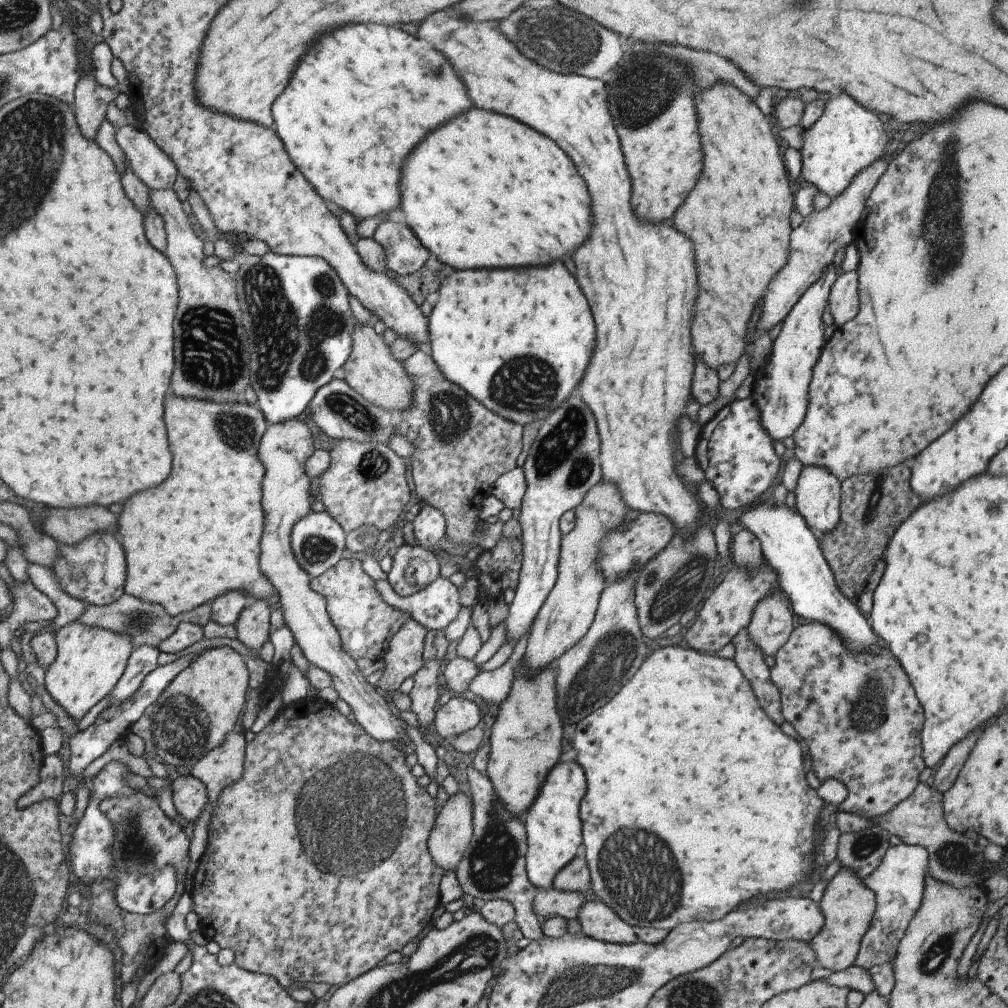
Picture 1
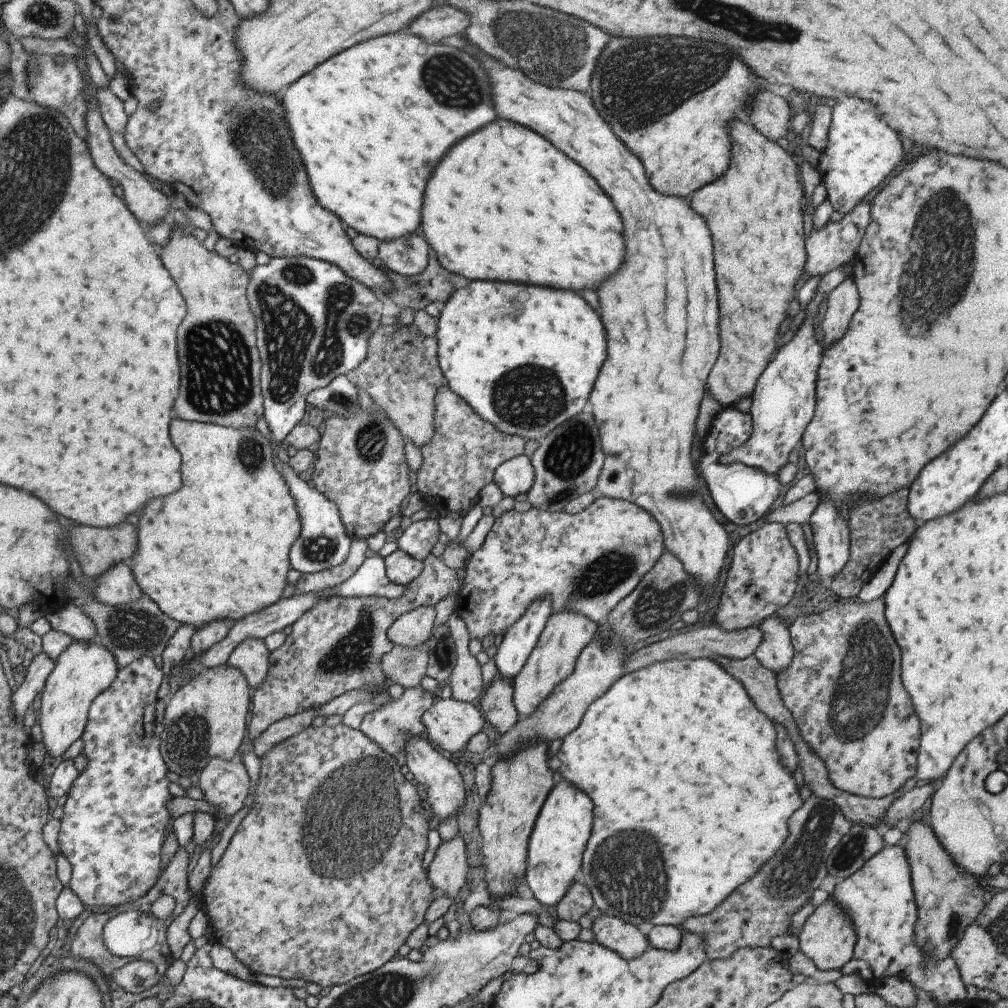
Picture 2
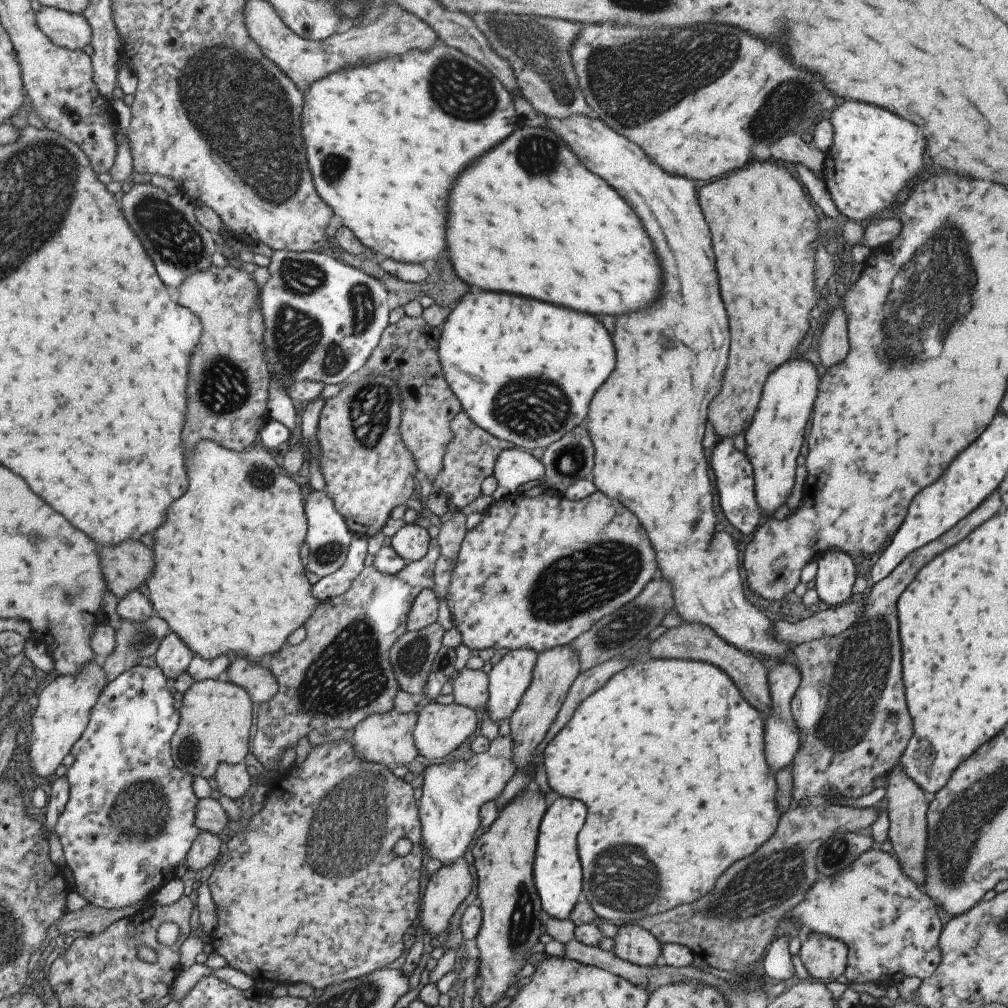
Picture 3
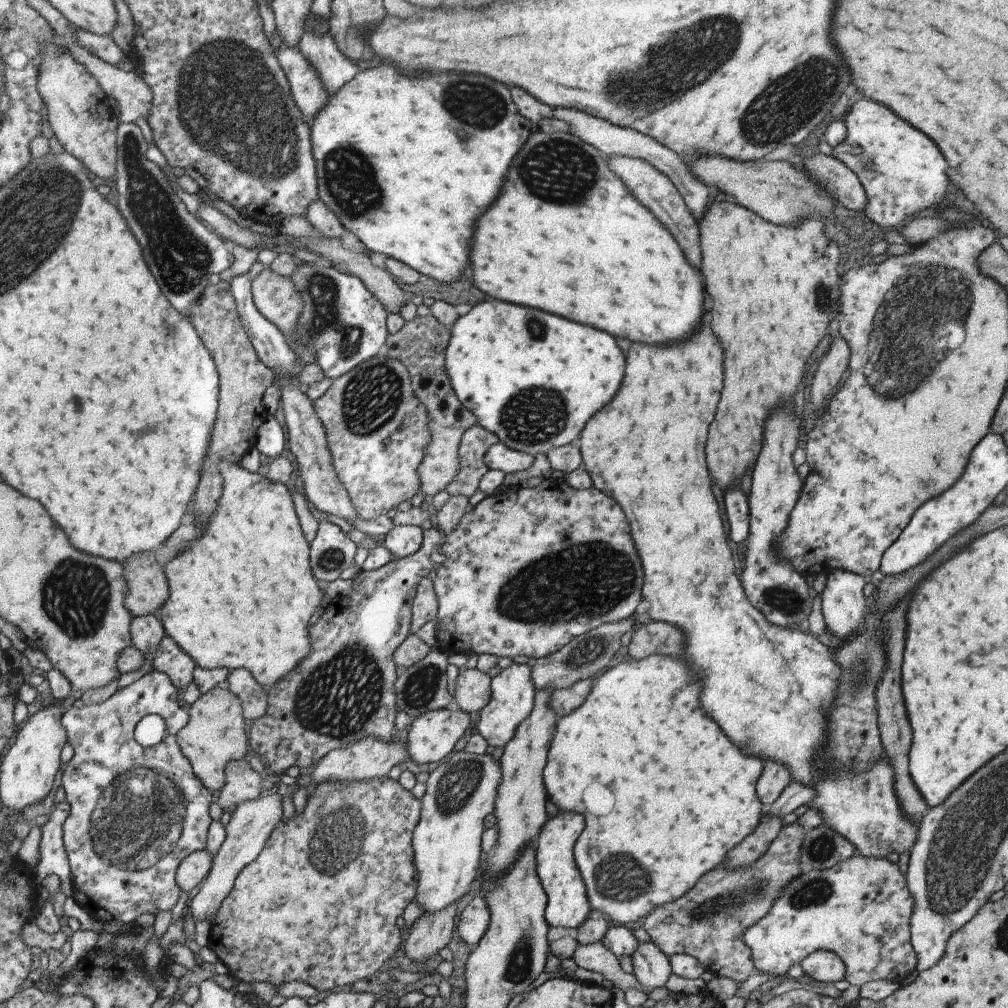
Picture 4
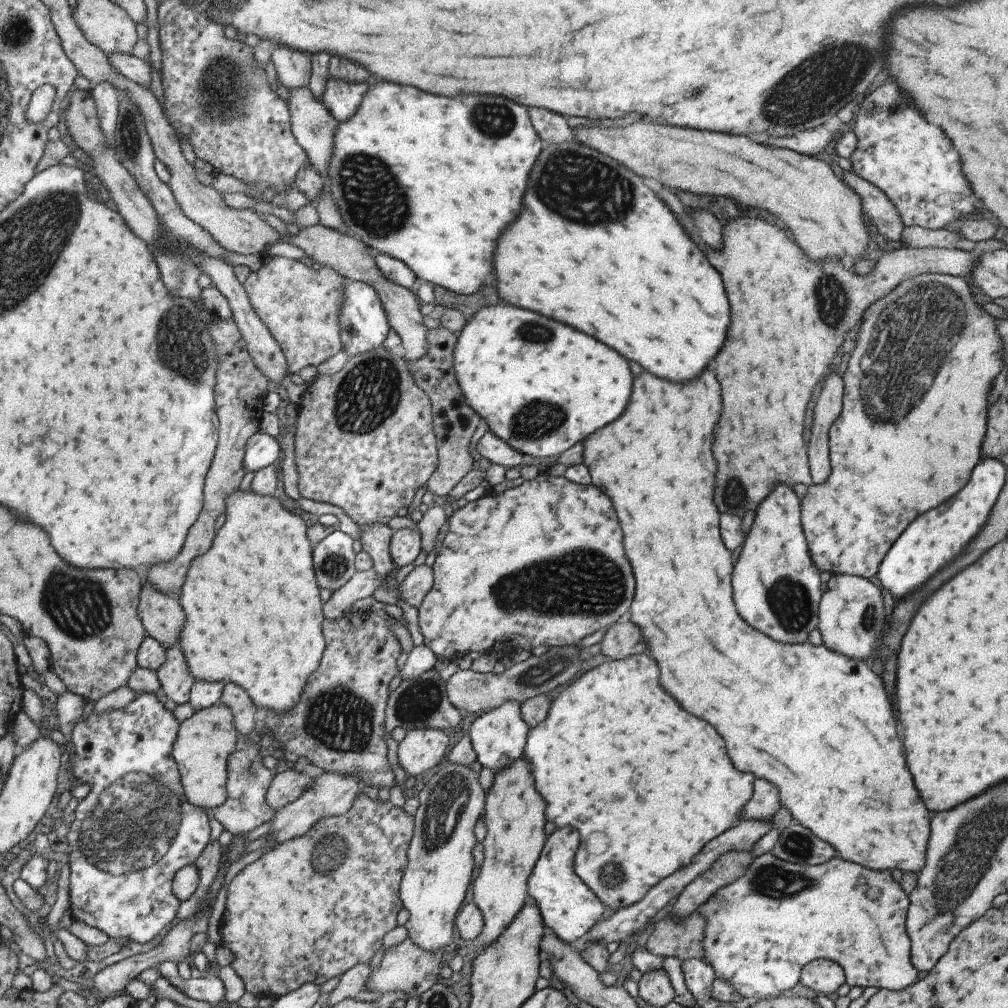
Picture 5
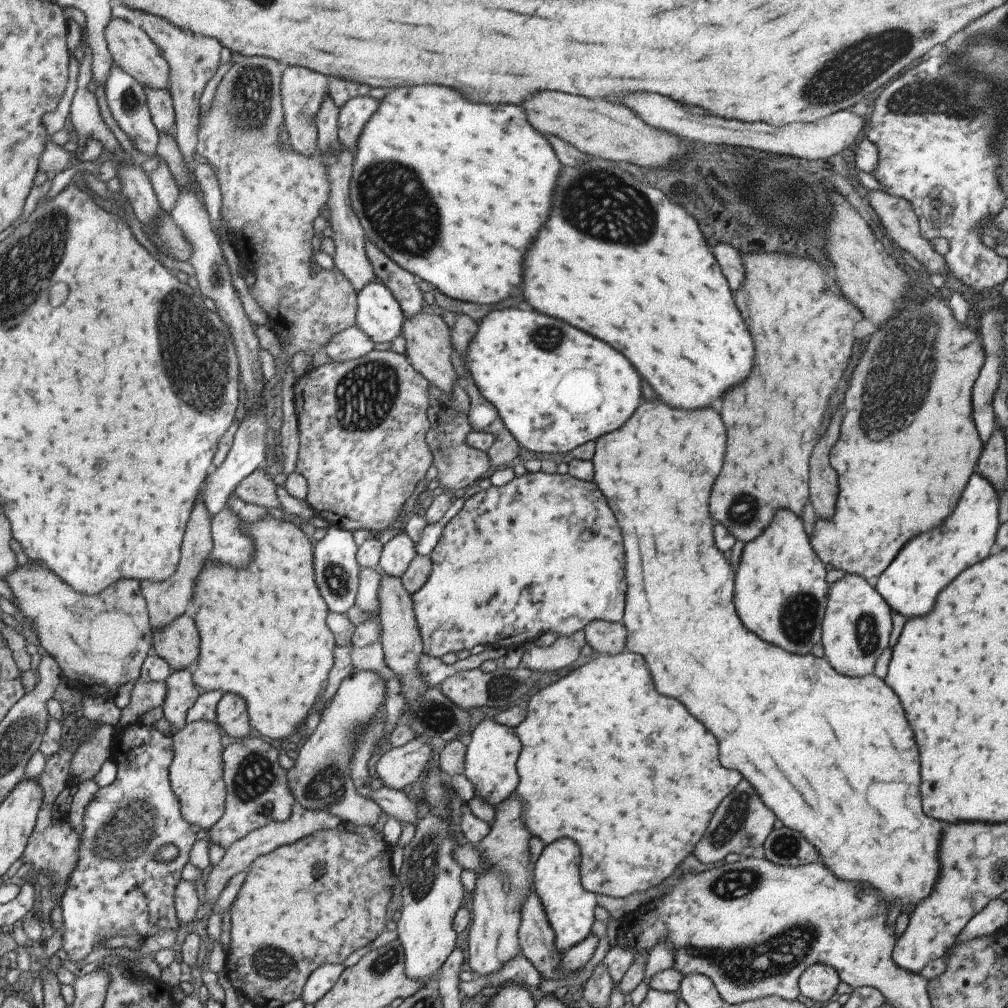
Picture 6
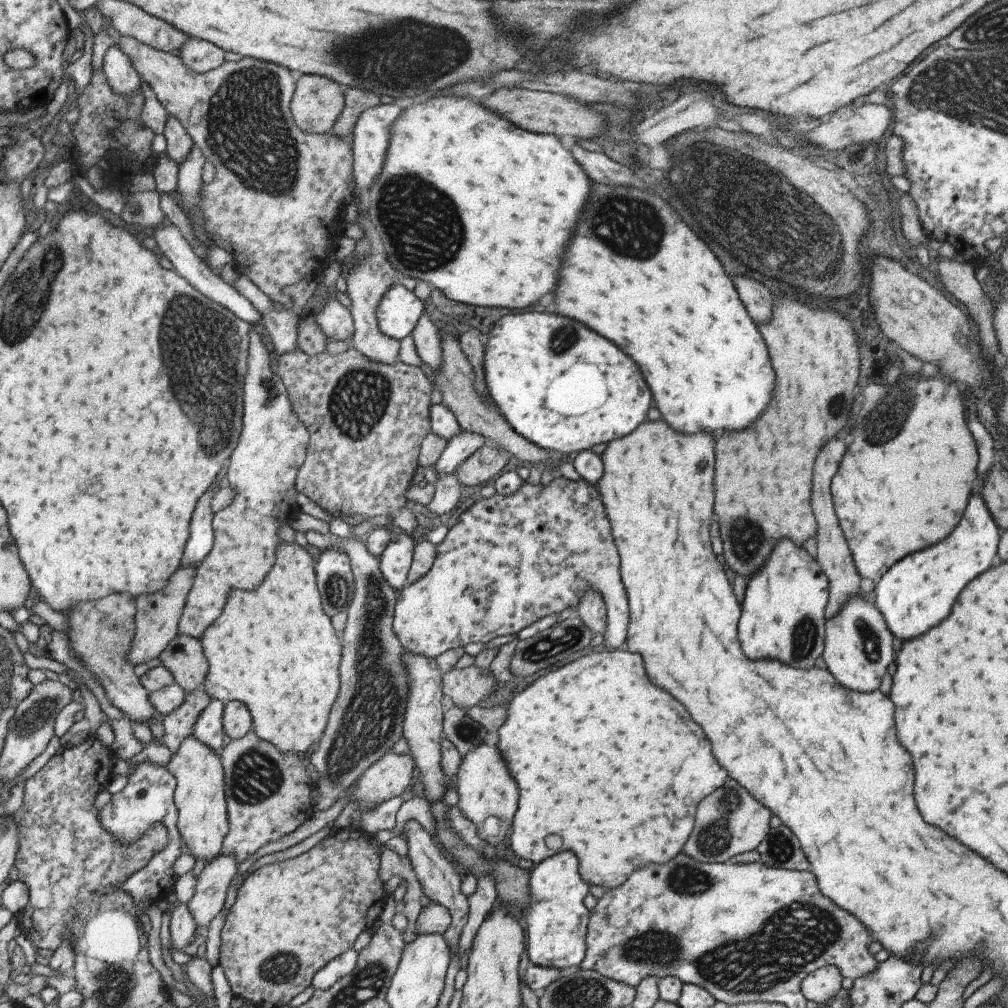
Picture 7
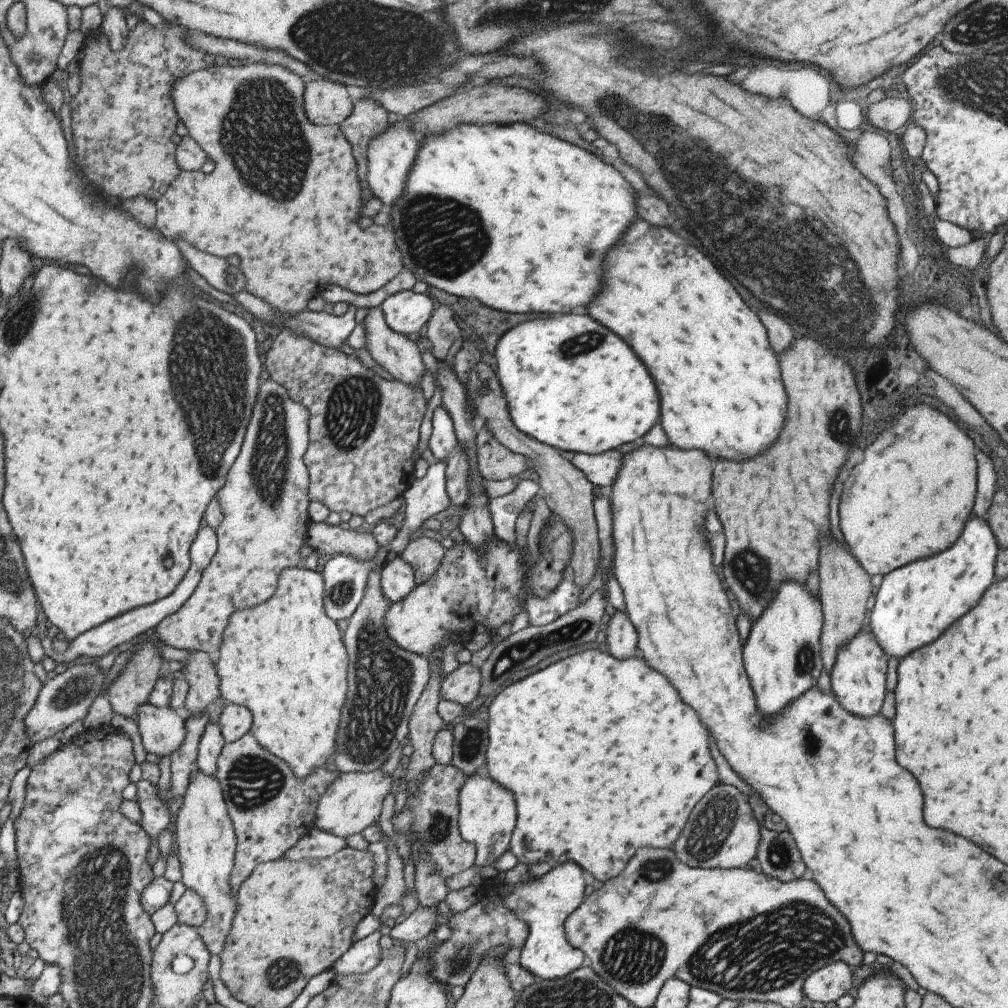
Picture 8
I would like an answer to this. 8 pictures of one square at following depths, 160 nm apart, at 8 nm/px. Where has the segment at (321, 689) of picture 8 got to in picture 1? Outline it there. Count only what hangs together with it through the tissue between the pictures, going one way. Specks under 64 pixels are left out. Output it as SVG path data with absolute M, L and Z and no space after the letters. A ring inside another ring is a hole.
M173 394L165 396L163 408L165 408L165 428L167 428L169 450L171 450L171 456L173 456L171 472L157 488L149 488L149 490L131 494L125 500L125 504L121 506L121 514L119 514L119 528L117 528L117 532L121 536L119 542L124 550L126 564L123 585L124 594L148 603L158 604L165 609L165 612L170 617L189 612L200 604L209 604L216 596L222 595L223 592L245 591L249 598L274 599L275 590L273 590L270 582L258 568L259 541L262 533L262 520L264 519L264 514L260 507L260 482L264 468L260 460L257 460L256 450L259 439L267 428L264 414L257 406L248 404L243 399L232 403L214 403L205 399L191 400L191 398L181 398L181 396L173 396Z

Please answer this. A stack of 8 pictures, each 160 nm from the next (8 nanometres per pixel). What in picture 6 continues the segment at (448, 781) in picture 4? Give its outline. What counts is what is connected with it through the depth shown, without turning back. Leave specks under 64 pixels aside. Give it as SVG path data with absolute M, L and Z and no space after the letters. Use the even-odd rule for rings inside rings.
M445 780L444 790L448 801L448 817L444 819L435 811L427 811L424 806L424 814L420 814L414 826L413 837L409 844L401 848L397 853L396 875L398 884L401 886L400 897L402 906L399 911L400 918L396 922L398 941L404 950L404 971L412 979L420 980L422 986L429 982L434 983L439 967L455 948L457 933L453 930L452 920L455 913L460 909L463 888L459 881L462 866L453 858L452 849L460 847L468 842L460 829L460 816L467 802L461 799L456 790Z

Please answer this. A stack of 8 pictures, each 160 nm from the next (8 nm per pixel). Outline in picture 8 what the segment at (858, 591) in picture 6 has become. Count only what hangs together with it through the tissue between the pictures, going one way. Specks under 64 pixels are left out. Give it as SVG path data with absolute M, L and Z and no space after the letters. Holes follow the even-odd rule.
M870 630L857 631L849 640L837 647L829 674L830 690L847 712L860 717L870 717L879 713L886 693L887 660L888 656L880 649L879 643Z

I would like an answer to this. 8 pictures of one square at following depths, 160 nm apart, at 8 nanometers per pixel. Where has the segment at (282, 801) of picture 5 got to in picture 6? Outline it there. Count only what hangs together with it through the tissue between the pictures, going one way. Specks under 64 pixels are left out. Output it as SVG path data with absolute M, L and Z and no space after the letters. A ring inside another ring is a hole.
M353 668L352 672L344 677L332 699L327 702L328 706L320 714L319 723L310 736L302 744L298 751L298 756L293 761L293 766L285 770L286 785L302 807L306 809L327 809L341 821L349 821L356 825L373 825L379 818L380 808L375 804L374 800L361 796L354 787L349 776L348 762L351 758L351 751L354 749L352 740L360 735L360 730L368 723L371 718L374 719L373 712L378 710L378 706L384 706L384 683L375 674L374 671L357 670Z

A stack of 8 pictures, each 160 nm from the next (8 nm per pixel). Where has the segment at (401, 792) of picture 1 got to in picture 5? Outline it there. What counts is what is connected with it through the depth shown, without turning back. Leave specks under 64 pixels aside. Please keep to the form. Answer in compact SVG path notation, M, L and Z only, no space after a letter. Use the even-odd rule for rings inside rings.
M361 790L353 799L347 812L342 815L323 817L315 821L310 829L298 837L293 837L278 845L267 849L257 860L245 865L227 884L225 902L220 916L219 930L220 941L233 954L229 966L244 984L244 989L258 996L273 994L274 998L299 988L303 983L320 985L331 978L339 978L357 962L368 963L373 954L382 945L381 939L389 930L395 928L395 916L401 910L402 904L398 897L398 888L402 879L403 869L406 864L406 850L414 827L414 816L404 812L401 807L395 807L389 799L383 801L371 791Z

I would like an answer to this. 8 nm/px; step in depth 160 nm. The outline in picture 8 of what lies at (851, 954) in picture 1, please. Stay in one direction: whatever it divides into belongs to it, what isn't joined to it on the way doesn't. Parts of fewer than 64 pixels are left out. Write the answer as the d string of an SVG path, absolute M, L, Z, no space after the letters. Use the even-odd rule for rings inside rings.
M833 961L810 973L802 984L802 995L823 1004L835 1002L849 990L851 974L843 961Z

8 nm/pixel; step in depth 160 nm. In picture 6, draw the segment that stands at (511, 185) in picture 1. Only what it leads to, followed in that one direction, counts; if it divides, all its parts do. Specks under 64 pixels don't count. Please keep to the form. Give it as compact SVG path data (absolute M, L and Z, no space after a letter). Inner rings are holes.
M590 155L585 156L584 162L580 162L574 167L561 165L559 169L559 176L555 180L557 184L553 188L555 192L551 194L553 198L551 198L551 208L549 208L551 212L547 218L547 226L543 224L543 232L539 232L539 236L535 236L531 250L527 248L527 256L523 256L523 260L525 260L523 262L523 266L525 266L523 280L525 282L521 288L523 300L535 312L559 318L559 320L591 334L591 336L603 340L605 344L611 344L611 348L621 352L633 364L633 368L639 372L639 376L647 380L647 384L655 390L655 394L661 398L661 402L673 406L673 408L689 408L689 410L697 408L697 406L709 406L709 402L715 400L717 396L721 396L725 392L725 388L733 388L735 384L745 380L745 376L751 370L753 344L751 344L751 338L739 318L735 304L733 304L731 290L727 288L727 282L725 282L723 274L719 272L717 262L713 260L711 252L707 250L695 220L683 208L670 201L659 189L632 177L621 168L620 164Z

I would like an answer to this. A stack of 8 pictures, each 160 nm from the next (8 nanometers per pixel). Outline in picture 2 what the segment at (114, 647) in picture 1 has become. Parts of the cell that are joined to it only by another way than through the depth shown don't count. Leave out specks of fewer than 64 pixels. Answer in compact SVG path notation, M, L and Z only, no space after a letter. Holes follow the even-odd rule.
M96 640L73 641L67 643L65 650L55 661L55 670L46 680L41 694L42 707L38 712L38 722L43 732L43 743L51 756L61 756L72 742L82 736L89 720L90 704L118 676L115 657Z

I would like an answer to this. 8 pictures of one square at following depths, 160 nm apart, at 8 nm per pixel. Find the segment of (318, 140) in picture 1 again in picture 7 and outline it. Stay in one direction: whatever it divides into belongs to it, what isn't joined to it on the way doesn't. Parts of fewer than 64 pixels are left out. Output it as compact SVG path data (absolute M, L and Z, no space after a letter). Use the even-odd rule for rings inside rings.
M437 96L437 98L433 98L433 102L425 100L425 102L417 102L417 104L403 109L399 113L398 119L390 124L390 139L386 146L385 159L383 159L380 173L376 176L374 183L371 183L370 187L363 192L367 224L373 232L378 248L387 257L389 264L397 272L401 272L404 277L423 280L431 288L440 290L449 300L458 303L480 307L493 307L497 304L499 308L523 310L525 306L537 302L537 298L541 294L551 294L555 280L557 280L561 250L571 236L571 228L577 220L579 208L583 206L583 202L589 194L589 182L591 182L590 179L587 180L588 176L575 162L562 142L553 135L541 136L541 134L519 130L519 128L511 126L511 122L495 116L481 104L467 100L467 98ZM447 194L449 194L449 216L451 216L451 226L453 226L453 236L449 236L449 240L453 240L453 244L457 244L451 258L447 258L447 254L449 254L449 250L447 250Z

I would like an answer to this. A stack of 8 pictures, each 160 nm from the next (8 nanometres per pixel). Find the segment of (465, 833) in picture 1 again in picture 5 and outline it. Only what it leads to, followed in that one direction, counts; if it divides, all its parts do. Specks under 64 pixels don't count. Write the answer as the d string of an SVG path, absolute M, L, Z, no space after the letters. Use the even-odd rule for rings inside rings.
M406 938L398 946L395 946L381 957L379 968L370 972L371 977L366 986L379 994L399 990L405 992L407 998L419 996L435 983L436 975L442 964L442 951L441 949L424 951L422 948L416 947L416 944L413 944L409 938Z

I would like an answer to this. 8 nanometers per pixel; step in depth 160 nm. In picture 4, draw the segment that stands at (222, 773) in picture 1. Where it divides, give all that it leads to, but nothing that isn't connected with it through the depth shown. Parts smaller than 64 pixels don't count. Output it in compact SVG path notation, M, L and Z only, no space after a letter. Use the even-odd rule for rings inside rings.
M240 757L231 759L224 766L224 785L219 789L217 803L221 809L229 810L231 814L237 805L258 798L259 783L259 775L249 767L249 763L244 762Z

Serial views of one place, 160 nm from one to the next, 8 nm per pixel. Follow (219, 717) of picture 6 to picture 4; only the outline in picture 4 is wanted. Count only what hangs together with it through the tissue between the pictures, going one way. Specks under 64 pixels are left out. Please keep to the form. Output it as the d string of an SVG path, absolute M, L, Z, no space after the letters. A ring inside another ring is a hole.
M247 669L229 670L224 685L242 704L242 715L245 720L259 718L267 706L266 687L255 682Z

